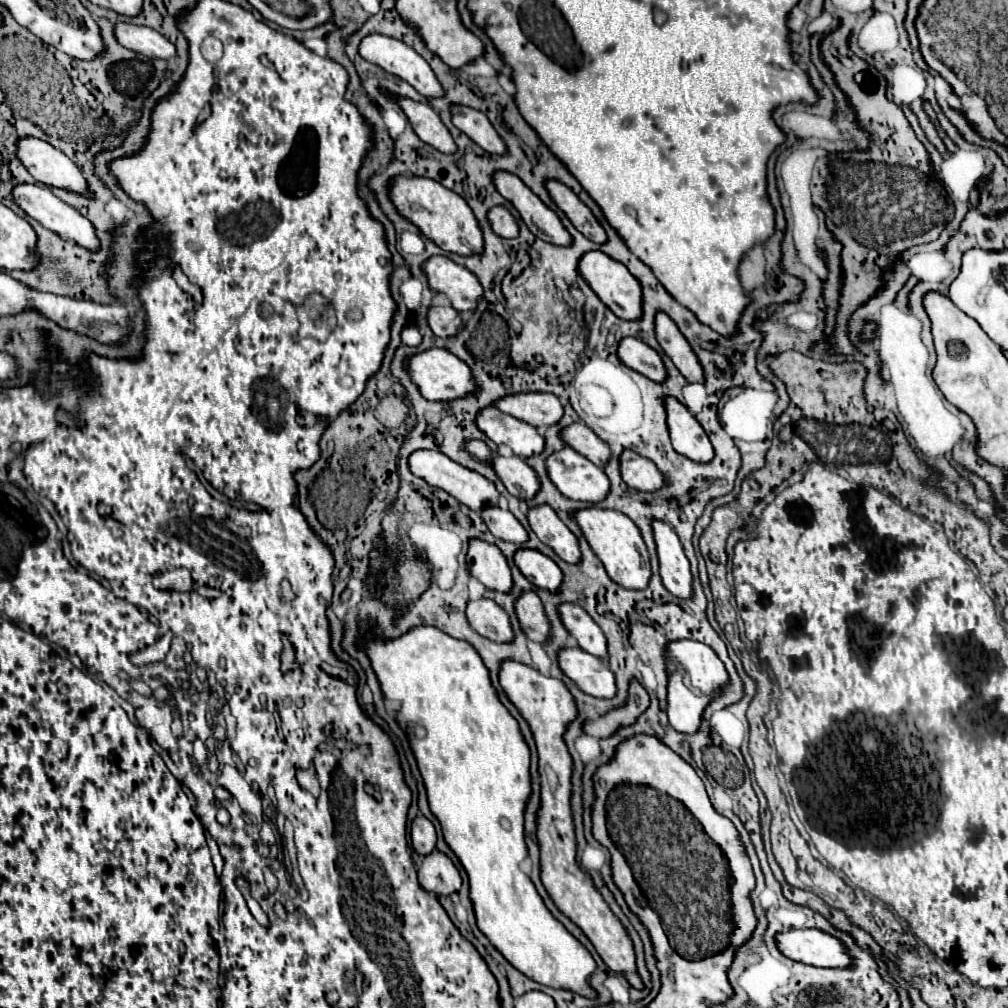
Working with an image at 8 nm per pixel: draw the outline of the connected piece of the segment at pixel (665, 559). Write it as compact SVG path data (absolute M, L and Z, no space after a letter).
M654 521L654 537L658 545L660 577L664 587L676 597L692 597L692 573L690 561L684 555L682 543L668 523Z

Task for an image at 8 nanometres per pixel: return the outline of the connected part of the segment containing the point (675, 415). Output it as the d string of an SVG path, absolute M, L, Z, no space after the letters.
M674 397L666 399L666 411L672 447L696 463L712 461L714 447L696 417L690 415L690 411Z

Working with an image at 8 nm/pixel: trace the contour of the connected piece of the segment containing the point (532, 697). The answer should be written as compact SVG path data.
M504 661L500 669L500 685L506 691L508 699L518 707L522 717L528 721L536 745L538 745L538 769L542 781L542 807L538 811L538 845L540 845L540 865L542 865L542 883L550 893L556 907L570 917L594 943L604 963L618 975L624 975L634 989L644 989L640 975L636 973L636 953L634 943L620 923L620 919L612 913L602 893L596 889L592 877L584 873L576 865L576 833L572 821L572 757L564 743L564 733L568 725L578 717L578 705L572 693L560 679L546 677L540 671L516 663Z

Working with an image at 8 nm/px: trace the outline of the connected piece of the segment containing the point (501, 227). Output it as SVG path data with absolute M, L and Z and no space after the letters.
M494 207L494 209L490 209L488 221L490 221L494 233L500 235L500 237L518 237L518 233L520 233L516 219L514 219L512 213L510 213L508 209L504 209L504 207Z

